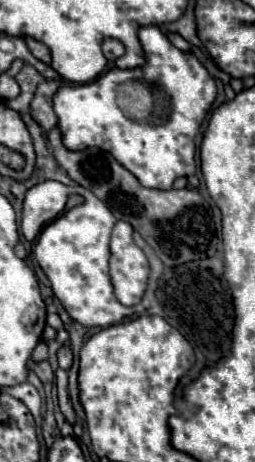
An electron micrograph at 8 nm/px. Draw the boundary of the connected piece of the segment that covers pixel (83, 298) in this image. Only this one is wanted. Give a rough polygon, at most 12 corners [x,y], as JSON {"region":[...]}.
{"region":[[87,188],[85,202],[43,228],[35,250],[65,312],[105,328],[145,312],[163,274],[131,308],[109,282],[115,216]]}

